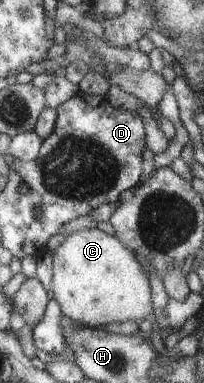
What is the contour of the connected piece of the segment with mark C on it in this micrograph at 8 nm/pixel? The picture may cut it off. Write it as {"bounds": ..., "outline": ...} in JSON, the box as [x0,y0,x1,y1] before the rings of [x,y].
{"bounds":[53,228,153,327],"outline":[[[97,228],[82,229],[65,236],[63,243],[53,253],[53,297],[59,302],[62,312],[85,326],[104,327],[109,323],[152,319],[153,297],[151,281],[137,256],[116,235],[109,235]]]}

